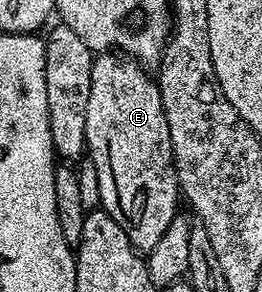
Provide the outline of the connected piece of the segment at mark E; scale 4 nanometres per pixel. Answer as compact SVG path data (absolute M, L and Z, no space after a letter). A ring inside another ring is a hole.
M112 51L93 56L90 103L86 103L86 157L94 163L94 171L98 173L99 208L109 213L114 223L126 231L130 243L138 251L152 249L178 215L176 165L172 162L170 127L166 127L160 86L143 72L147 73L137 62Z

